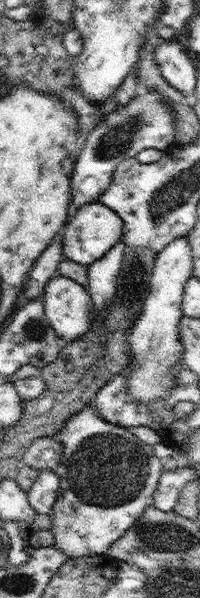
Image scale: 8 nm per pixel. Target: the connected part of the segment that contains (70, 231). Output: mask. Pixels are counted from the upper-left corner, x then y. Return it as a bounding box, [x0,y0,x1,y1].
[62,201,123,265]

